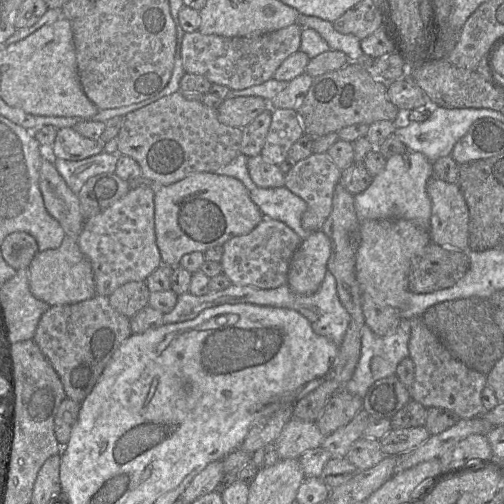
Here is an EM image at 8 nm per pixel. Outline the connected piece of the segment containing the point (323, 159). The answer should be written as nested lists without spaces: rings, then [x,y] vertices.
[[[327,153],[314,154],[296,162],[285,174],[284,187],[302,198],[307,208],[301,217],[302,228],[306,231],[319,231],[330,215],[335,187],[340,182],[342,170],[339,169]]]

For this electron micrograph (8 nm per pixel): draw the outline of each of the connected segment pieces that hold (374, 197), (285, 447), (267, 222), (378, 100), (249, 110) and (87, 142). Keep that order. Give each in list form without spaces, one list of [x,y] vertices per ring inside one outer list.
[[[407,150],[387,158],[384,170],[373,177],[369,187],[363,192],[354,195],[354,206],[360,221],[376,219],[406,219],[411,220],[429,233],[431,217],[431,200],[427,194],[427,182],[432,177],[432,162],[420,152]]]
[[[291,418],[274,444],[280,458],[298,459],[307,450],[320,447],[324,438],[316,422]]]
[[[264,218],[252,231],[225,242],[220,261],[223,274],[233,284],[272,289],[287,284],[291,259],[302,242],[302,238],[285,223]]]
[[[350,61],[338,70],[314,77],[296,110],[305,135],[320,137],[354,124],[370,125],[380,120],[394,122],[399,116],[399,109],[387,96],[388,85],[374,79],[359,63]]]
[[[238,96],[234,98],[226,98],[222,104],[216,109],[218,120],[228,126],[245,127],[250,124],[259,114],[265,110],[274,110],[270,107],[270,100],[266,100],[257,96]]]
[[[72,127],[60,128],[54,143],[50,147],[52,159],[78,161],[100,154],[104,150],[101,140],[93,140],[77,133]]]

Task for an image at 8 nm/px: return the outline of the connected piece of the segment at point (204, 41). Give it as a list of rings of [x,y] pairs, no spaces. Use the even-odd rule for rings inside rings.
[[[294,23],[288,27],[253,37],[225,37],[200,32],[185,32],[181,57],[186,73],[204,76],[212,84],[242,90],[273,78],[282,62],[299,51],[302,28]]]

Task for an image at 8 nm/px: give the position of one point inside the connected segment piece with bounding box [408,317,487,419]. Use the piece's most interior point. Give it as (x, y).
(441, 381)

